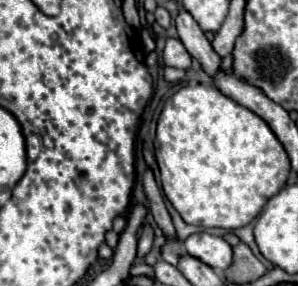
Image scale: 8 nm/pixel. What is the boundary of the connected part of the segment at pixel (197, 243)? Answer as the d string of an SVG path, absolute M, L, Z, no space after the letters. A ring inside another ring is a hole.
M192 234L186 242L186 252L200 258L204 264L212 266L212 268L220 268L226 270L232 264L234 252L232 246L220 238L220 236L212 236L212 234Z

